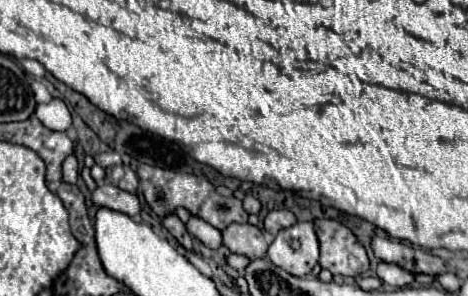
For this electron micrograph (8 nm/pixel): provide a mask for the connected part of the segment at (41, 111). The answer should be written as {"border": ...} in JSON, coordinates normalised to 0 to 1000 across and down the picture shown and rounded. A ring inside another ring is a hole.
{"border":[[[111,334],[107,348],[77,355],[73,389],[90,409],[94,429],[103,429],[111,443],[145,443],[154,429],[150,375],[132,334]]]}

